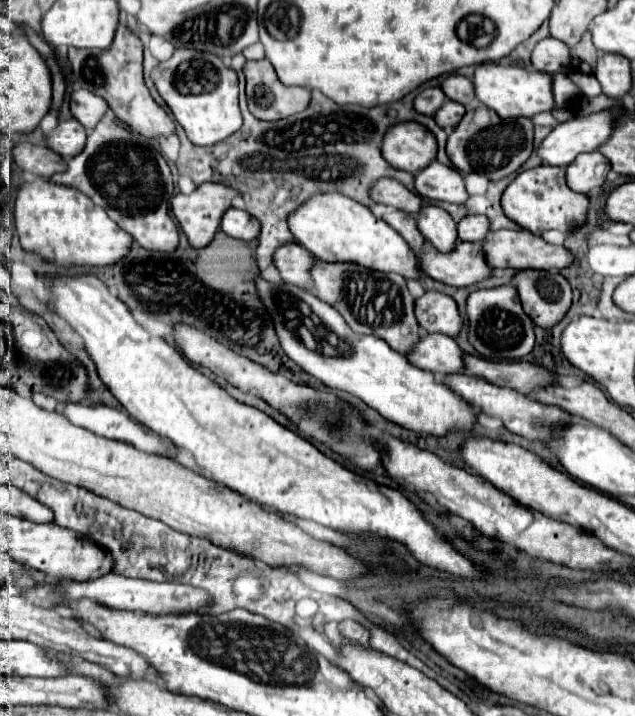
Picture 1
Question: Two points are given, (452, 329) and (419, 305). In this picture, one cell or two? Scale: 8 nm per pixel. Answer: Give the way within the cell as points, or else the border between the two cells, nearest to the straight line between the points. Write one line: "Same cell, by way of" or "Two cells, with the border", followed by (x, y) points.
Same cell, by way of (426, 325)

